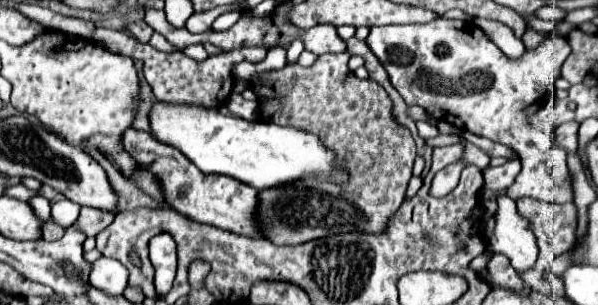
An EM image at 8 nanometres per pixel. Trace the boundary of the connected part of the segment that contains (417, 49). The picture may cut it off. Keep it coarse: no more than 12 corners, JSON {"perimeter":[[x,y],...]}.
{"perimeter":[[438,17],[370,27],[408,105],[512,147],[500,191],[574,201],[566,151],[526,121],[554,97],[570,45],[508,59]]}

